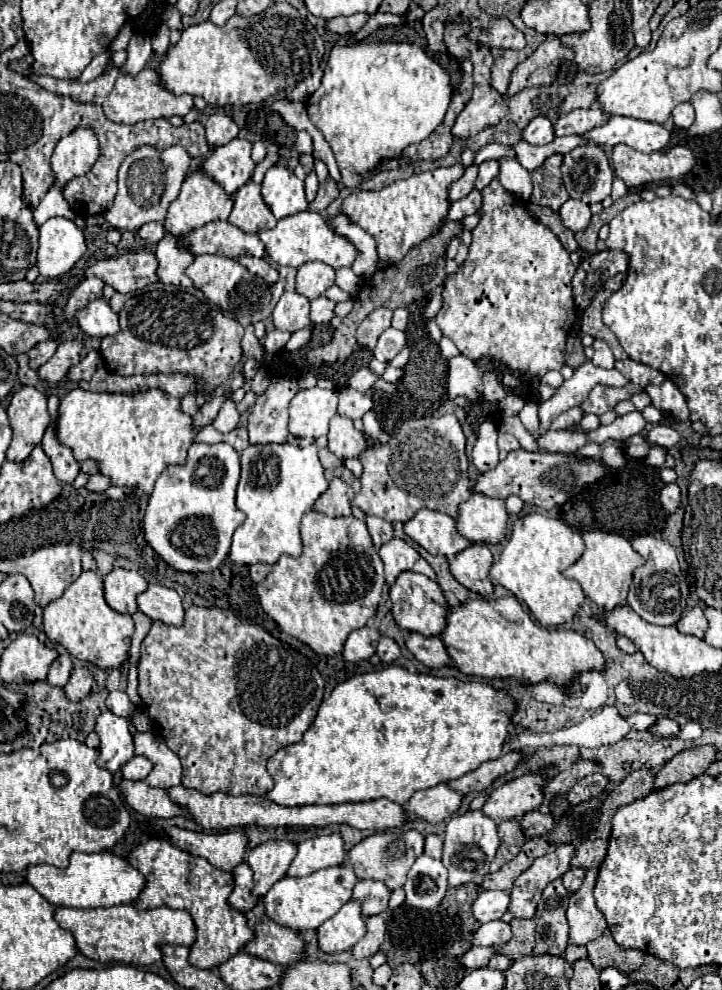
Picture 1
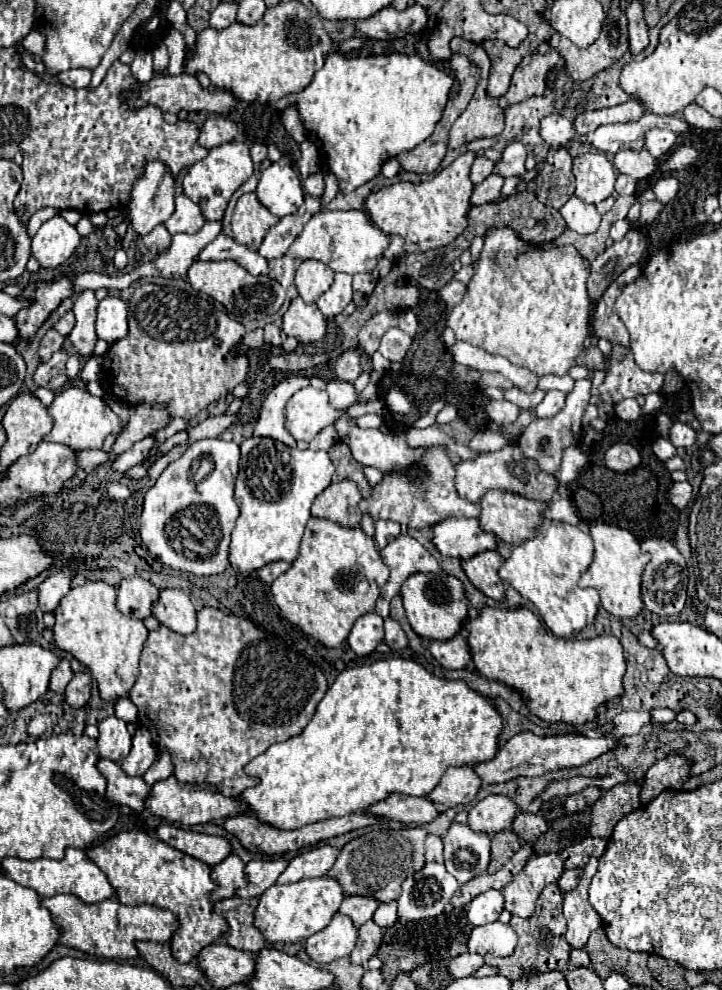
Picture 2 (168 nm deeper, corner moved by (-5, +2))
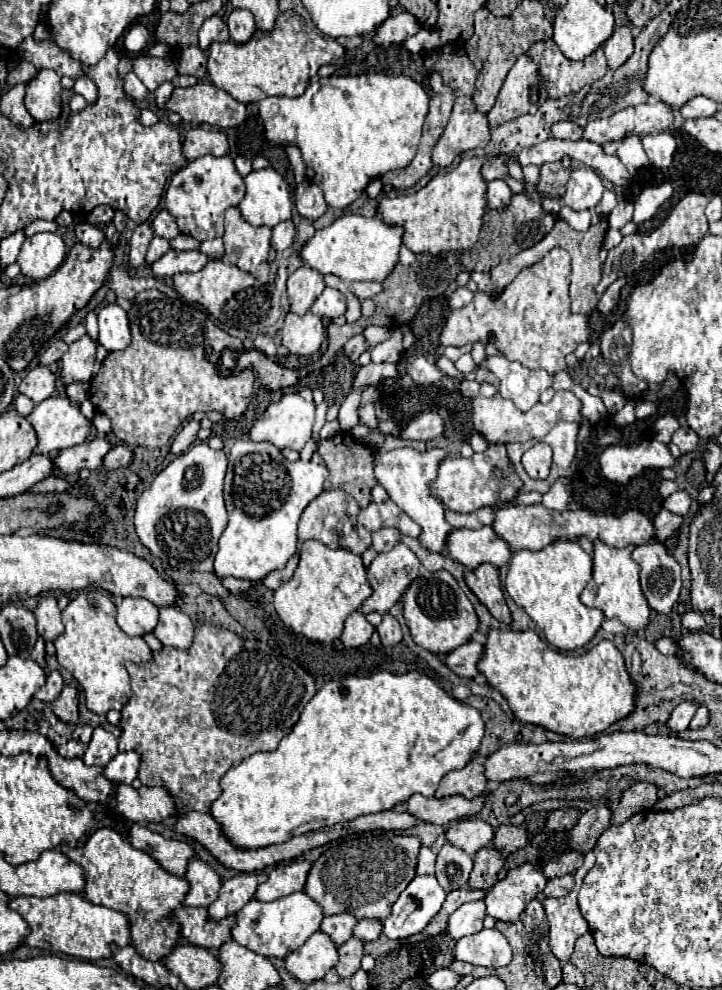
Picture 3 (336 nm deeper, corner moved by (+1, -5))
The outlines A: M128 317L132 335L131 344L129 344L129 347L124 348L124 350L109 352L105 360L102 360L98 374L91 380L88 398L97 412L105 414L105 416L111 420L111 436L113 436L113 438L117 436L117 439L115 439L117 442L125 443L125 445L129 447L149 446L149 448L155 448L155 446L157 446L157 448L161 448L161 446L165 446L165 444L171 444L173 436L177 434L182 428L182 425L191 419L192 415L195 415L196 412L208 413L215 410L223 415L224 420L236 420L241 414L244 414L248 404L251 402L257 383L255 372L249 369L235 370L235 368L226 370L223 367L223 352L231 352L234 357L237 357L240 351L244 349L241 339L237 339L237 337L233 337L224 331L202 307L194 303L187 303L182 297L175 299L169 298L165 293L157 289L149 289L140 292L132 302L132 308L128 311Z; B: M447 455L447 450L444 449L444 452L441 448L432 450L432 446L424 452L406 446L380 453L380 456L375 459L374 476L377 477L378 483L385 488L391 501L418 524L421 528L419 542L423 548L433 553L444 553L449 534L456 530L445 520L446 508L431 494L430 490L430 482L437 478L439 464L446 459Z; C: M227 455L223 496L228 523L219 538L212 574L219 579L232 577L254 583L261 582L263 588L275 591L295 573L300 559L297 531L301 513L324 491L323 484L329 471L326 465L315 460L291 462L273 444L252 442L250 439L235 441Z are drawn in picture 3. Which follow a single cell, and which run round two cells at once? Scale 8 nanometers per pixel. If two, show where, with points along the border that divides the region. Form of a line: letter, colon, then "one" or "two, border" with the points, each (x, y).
A: one
B: one
C: two, border (298, 552), (281, 568), (274, 569), (260, 581)

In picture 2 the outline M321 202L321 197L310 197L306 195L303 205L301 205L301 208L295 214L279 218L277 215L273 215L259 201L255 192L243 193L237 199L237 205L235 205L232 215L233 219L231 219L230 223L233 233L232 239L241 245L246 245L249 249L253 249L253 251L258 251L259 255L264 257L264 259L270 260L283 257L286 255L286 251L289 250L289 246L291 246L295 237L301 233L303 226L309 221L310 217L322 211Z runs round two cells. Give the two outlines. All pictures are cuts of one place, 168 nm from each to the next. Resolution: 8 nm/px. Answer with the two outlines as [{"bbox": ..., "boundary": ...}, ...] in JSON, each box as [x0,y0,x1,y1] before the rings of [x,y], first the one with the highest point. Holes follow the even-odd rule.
[{"bbox":[230,192,280,251],"boundary":[[[255,192],[243,193],[236,204],[230,223],[232,239],[258,251],[266,233],[280,218],[259,201]]]},{"bbox":[258,197,322,259],"boundary":[[[304,197],[303,205],[295,214],[280,218],[277,225],[269,229],[258,249],[259,255],[264,259],[283,257],[295,237],[301,233],[305,223],[316,213],[320,213],[322,205],[321,197]]]}]

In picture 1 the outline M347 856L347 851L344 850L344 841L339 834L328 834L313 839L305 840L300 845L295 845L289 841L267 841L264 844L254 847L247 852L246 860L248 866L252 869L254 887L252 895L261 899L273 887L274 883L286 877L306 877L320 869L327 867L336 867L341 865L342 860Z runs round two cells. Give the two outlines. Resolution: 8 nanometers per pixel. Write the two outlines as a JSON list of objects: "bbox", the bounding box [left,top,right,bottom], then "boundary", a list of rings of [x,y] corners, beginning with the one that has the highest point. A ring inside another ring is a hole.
[{"bbox":[286,834,347,877],"boundary":[[[328,834],[305,840],[297,846],[286,877],[306,877],[320,869],[341,865],[347,856],[344,841],[339,834]]]},{"bbox":[246,840,297,899],"boundary":[[[286,840],[267,841],[247,852],[246,860],[253,874],[254,897],[261,899],[274,883],[286,876],[296,852],[297,845]]]}]

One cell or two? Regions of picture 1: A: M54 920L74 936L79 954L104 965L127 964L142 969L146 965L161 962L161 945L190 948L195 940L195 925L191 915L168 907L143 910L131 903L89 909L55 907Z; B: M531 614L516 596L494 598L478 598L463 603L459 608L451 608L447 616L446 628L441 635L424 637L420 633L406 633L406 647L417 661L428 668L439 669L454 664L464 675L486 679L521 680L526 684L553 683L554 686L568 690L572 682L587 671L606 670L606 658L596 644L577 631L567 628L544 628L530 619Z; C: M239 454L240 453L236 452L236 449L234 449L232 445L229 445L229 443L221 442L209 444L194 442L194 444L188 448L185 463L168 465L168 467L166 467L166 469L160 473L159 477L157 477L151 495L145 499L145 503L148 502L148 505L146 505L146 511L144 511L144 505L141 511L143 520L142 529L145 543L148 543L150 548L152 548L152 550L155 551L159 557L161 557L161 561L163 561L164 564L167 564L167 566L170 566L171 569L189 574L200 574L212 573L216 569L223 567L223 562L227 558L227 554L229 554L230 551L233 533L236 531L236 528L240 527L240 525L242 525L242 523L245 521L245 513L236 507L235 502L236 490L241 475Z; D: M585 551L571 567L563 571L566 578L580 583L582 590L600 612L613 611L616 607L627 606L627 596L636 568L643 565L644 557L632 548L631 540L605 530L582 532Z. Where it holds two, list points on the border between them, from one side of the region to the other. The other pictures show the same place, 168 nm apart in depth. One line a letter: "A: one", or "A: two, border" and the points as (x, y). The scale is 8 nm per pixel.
A: one
B: two, border (439, 636), (446, 650), (452, 663)
C: one
D: one

